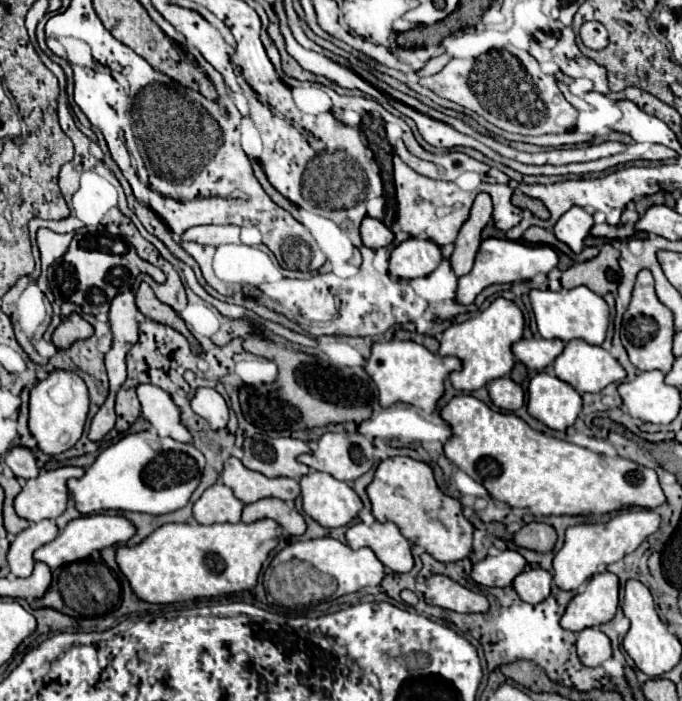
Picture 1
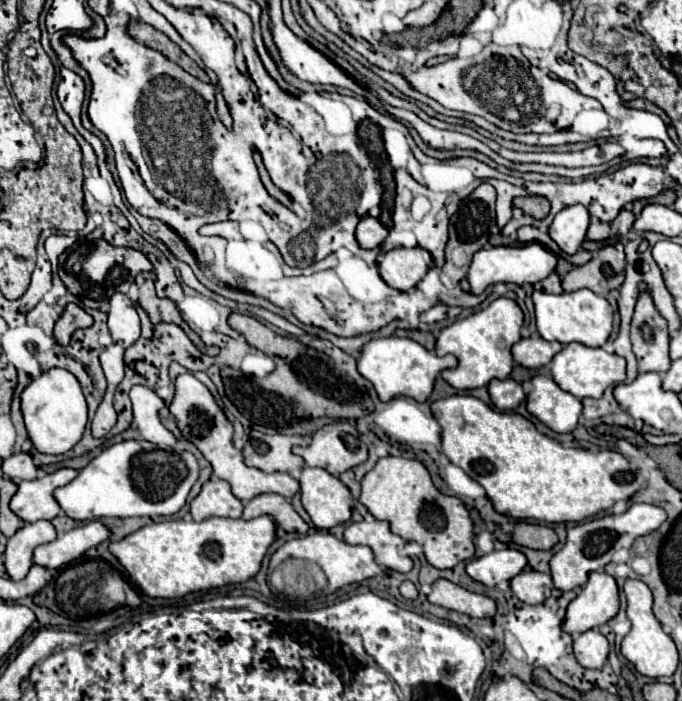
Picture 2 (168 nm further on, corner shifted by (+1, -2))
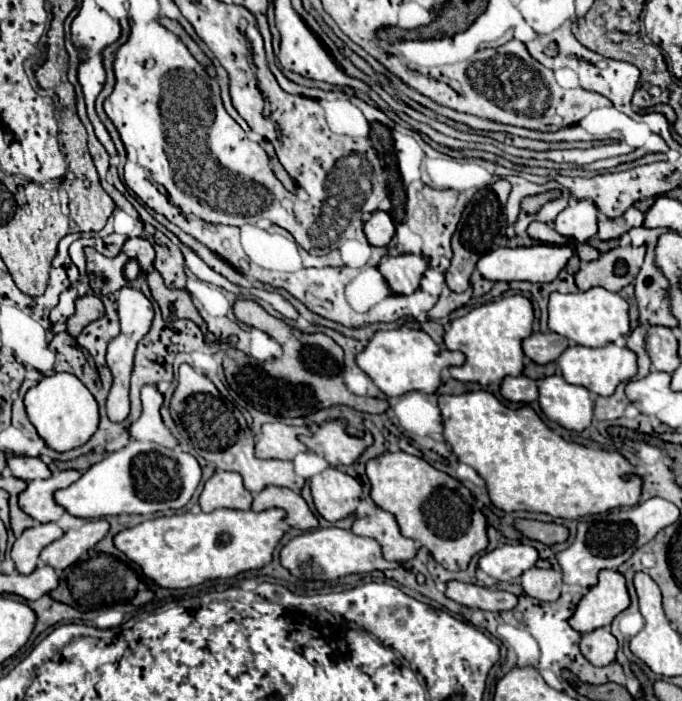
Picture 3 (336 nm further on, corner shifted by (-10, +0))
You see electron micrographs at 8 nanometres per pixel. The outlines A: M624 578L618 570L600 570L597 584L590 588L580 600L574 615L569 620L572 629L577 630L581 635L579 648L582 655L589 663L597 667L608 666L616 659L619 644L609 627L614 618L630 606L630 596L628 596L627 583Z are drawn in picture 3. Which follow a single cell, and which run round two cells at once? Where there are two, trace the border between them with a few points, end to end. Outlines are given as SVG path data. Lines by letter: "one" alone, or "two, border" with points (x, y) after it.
A: two, border (608, 627), (596, 627), (580, 634)

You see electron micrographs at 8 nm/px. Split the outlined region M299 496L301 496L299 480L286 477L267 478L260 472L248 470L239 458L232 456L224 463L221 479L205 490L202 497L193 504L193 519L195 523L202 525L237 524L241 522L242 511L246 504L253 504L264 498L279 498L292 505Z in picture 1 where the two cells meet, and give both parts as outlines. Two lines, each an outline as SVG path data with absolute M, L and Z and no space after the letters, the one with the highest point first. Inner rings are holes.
M233 456L224 463L220 480L245 505L264 498L279 498L292 505L301 496L299 480L286 477L267 478L260 472L248 470L239 458Z
M219 480L202 493L202 497L193 504L193 519L195 523L237 524L245 504L240 502L232 489Z

